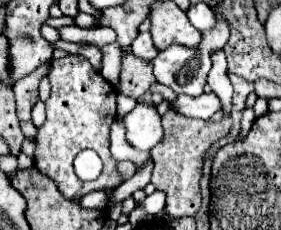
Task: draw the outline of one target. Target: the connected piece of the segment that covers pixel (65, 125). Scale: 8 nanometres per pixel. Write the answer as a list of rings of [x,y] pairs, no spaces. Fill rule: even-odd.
[[[68,55],[64,59],[52,59],[48,73],[52,93],[46,99],[46,123],[38,129],[36,139],[36,161],[34,165],[52,177],[66,199],[78,201],[90,191],[98,189],[114,189],[120,185],[120,177],[116,173],[116,161],[110,155],[110,125],[116,119],[116,89],[110,85],[90,61],[80,55]],[[82,149],[94,149],[104,169],[96,181],[80,181],[72,171],[72,161]]]

